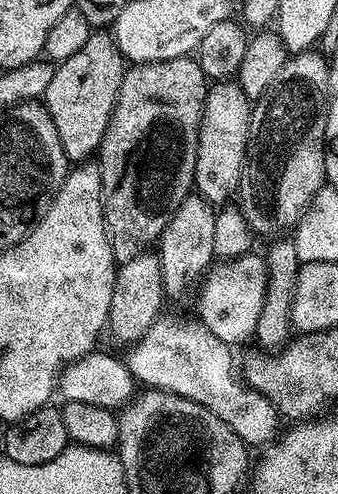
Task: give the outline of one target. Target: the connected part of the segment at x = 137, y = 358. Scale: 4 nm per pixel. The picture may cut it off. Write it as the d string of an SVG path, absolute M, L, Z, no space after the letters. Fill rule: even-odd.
M166 317L156 319L155 324L149 329L149 333L145 333L142 341L130 348L131 356L126 356L125 362L131 370L131 375L144 388L168 391L185 397L189 401L197 401L201 406L211 410L214 415L221 417L221 421L225 421L225 425L229 425L233 433L237 433L237 437L241 437L248 445L267 442L270 444L281 431L281 428L279 429L281 416L278 409L268 401L266 395L248 384L240 370L238 373L232 346L214 336L201 321L194 322L183 324L178 323L175 319L166 319Z

